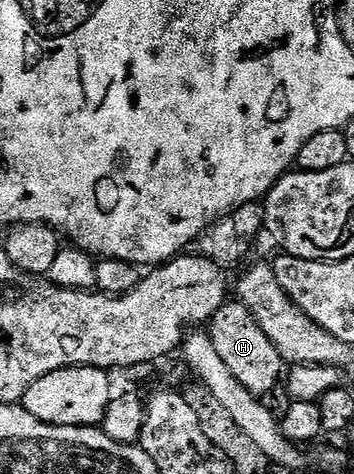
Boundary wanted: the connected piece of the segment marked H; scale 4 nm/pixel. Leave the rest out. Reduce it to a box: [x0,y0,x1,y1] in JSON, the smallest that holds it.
[208,302,284,398]

